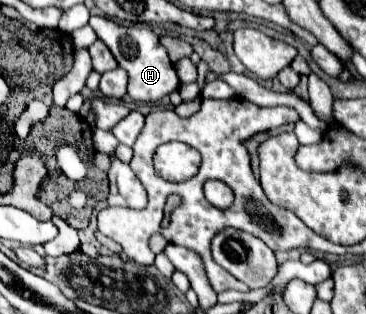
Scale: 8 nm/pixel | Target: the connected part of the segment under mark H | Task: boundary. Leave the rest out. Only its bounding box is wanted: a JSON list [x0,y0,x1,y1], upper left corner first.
[90,16,180,102]

